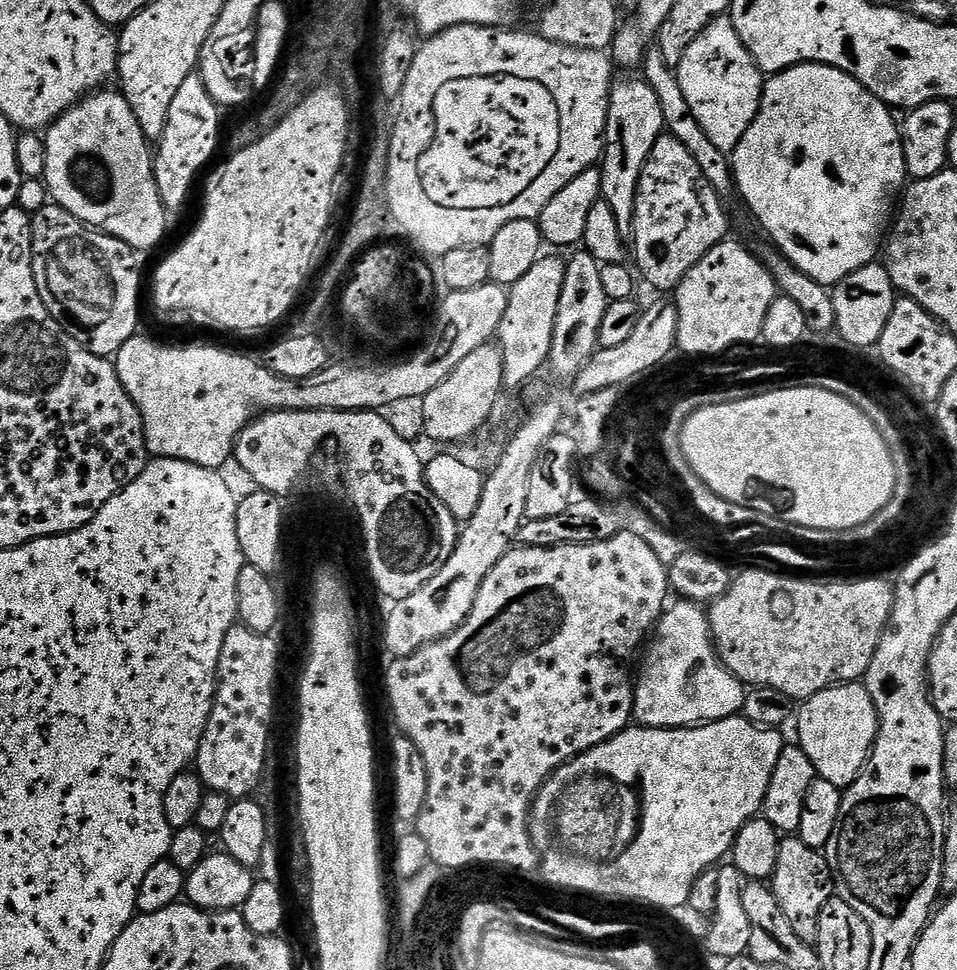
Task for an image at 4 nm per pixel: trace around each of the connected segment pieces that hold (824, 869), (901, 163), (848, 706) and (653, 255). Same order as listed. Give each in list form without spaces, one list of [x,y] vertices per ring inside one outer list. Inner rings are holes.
[[[785,835],[780,841],[778,866],[774,866],[770,887],[774,898],[778,898],[778,906],[782,906],[782,914],[786,914],[786,922],[790,922],[794,934],[804,944],[815,945],[822,906],[826,906],[826,902],[834,898],[834,881],[828,857],[821,849],[806,846],[806,842],[802,842],[799,835]]]
[[[795,64],[785,72],[767,77],[758,114],[754,122],[750,122],[750,130],[742,134],[742,142],[738,142],[736,149],[730,153],[731,170],[735,177],[739,199],[742,198],[748,203],[748,208],[756,215],[757,222],[768,231],[767,239],[783,252],[784,257],[794,267],[802,270],[802,274],[814,278],[819,284],[835,286],[850,274],[854,274],[854,270],[862,270],[862,266],[873,263],[881,255],[882,245],[890,228],[890,217],[897,207],[898,197],[906,187],[908,176],[902,132],[898,127],[898,120],[891,114],[893,115],[889,105],[883,104],[874,93],[863,88],[850,74],[832,68],[829,64]]]
[[[853,682],[851,684],[834,684],[832,687],[822,690],[818,694],[814,694],[809,700],[803,701],[801,710],[798,712],[798,720],[800,716],[800,740],[798,740],[798,746],[806,754],[806,758],[810,758],[810,762],[814,762],[814,770],[817,777],[826,782],[830,782],[835,788],[846,789],[854,783],[856,779],[860,777],[860,772],[864,768],[865,762],[868,760],[869,754],[872,752],[872,742],[874,739],[874,704],[870,698],[866,689],[864,689],[863,683]]]
[[[669,134],[660,136],[646,158],[634,202],[630,248],[639,279],[660,292],[675,290],[693,266],[729,235],[724,208],[725,201],[711,188],[682,142]]]

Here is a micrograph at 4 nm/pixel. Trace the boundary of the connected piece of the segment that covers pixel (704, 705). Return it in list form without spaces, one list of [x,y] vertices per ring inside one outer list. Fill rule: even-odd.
[[[683,598],[675,602],[677,604],[673,603],[656,625],[647,645],[648,657],[644,665],[642,660],[634,680],[636,697],[632,715],[635,723],[645,728],[690,728],[709,724],[737,715],[744,706],[745,685],[721,664],[705,609]]]

